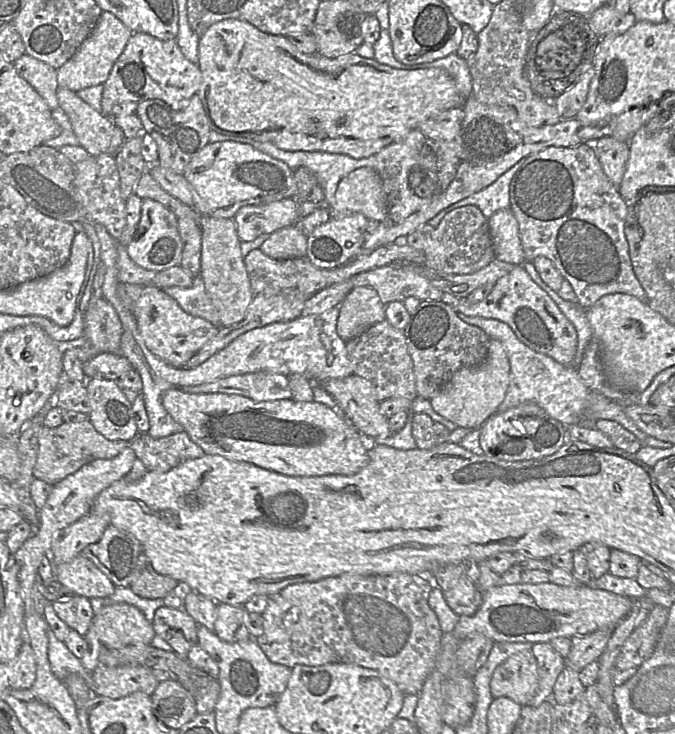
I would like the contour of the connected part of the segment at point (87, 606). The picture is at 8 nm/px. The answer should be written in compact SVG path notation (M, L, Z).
M83 596L53 602L52 607L57 616L81 636L86 635L95 617L90 599Z

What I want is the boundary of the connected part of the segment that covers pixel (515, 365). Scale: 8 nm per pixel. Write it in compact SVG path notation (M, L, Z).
M458 313L458 316L465 323L482 329L491 339L499 340L506 349L510 361L510 385L503 402L498 407L498 412L504 412L524 403L534 403L564 425L582 423L585 413L587 420L594 422L600 419L618 422L633 433L643 446L648 435L637 427L616 401L607 398L599 391L590 391L579 377L576 367L563 365L545 354L534 351L521 342L507 324L499 320L466 316L462 313Z

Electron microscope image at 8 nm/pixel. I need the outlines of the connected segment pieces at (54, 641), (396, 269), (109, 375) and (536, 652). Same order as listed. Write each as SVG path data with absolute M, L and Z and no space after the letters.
M48 628L48 659L53 674L63 681L70 674L76 673L91 682L92 673L87 671L81 661L58 640Z
M389 265L360 273L350 279L353 279L354 288L374 288L385 305L394 301L403 302L408 297L416 297L421 301L443 301L453 308L460 303L460 298L445 294L433 286L420 274L418 267Z
M100 352L82 363L82 369L87 379L101 378L118 381L132 368L129 360L120 353Z
M550 642L535 643L530 650L538 662L539 686L529 705L537 707L551 699L555 682L566 665L565 659Z

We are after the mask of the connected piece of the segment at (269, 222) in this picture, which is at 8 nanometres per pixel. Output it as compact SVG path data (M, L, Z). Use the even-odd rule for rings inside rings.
M286 198L264 205L246 205L240 208L233 220L242 242L253 241L263 234L272 234L297 223L300 203Z

